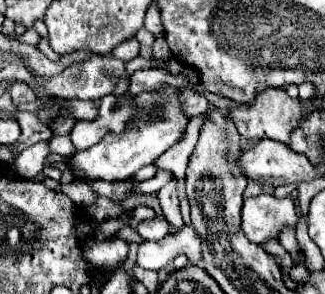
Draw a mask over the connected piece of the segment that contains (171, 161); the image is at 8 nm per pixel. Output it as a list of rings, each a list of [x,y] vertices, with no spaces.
[[[204,114],[191,118],[183,139],[169,148],[154,163],[156,167],[173,172],[177,181],[177,193],[183,221],[191,225],[190,206],[185,192],[185,172],[191,155],[199,138],[200,129],[205,119]]]

